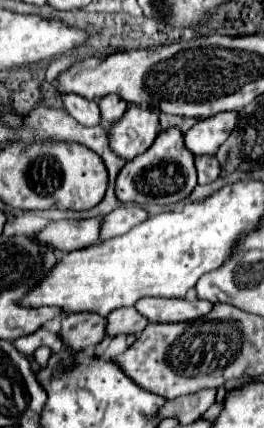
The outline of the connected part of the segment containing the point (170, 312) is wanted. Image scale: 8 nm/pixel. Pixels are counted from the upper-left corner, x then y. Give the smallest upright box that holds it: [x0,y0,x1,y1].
[135,298,213,324]

